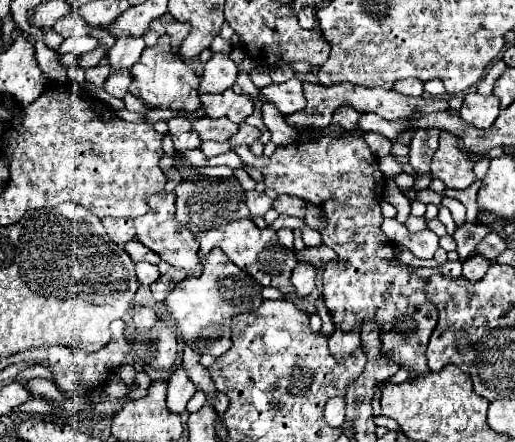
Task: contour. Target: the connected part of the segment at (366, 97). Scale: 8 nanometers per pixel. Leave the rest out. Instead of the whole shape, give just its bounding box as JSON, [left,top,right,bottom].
[285,81,449,129]

